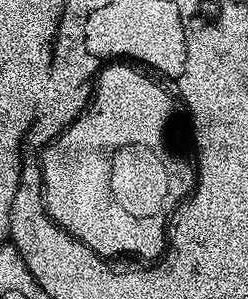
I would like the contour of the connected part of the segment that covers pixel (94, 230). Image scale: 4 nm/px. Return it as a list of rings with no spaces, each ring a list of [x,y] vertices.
[[[112,58],[112,74],[104,72],[96,78],[92,86],[94,92],[90,96],[90,105],[47,146],[40,152],[40,163],[42,166],[42,199],[46,201],[46,212],[55,224],[69,232],[74,239],[84,246],[88,246],[97,256],[115,258],[114,256],[139,256],[139,261],[154,262],[165,253],[168,247],[168,225],[172,217],[178,211],[180,205],[191,195],[196,183],[196,168],[186,157],[186,148],[182,145],[183,117],[180,115],[179,105],[175,97],[160,84],[160,74],[152,74],[144,62],[128,64],[120,58]]]

